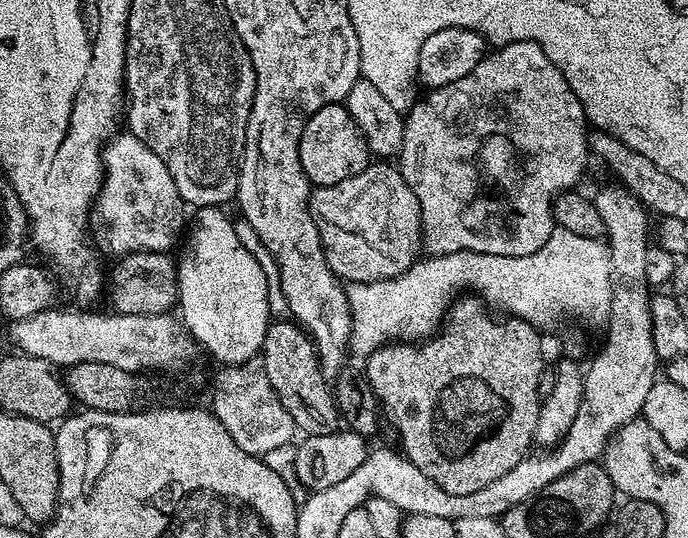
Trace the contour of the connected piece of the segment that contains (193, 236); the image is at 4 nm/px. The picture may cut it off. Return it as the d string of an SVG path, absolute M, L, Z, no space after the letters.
M223 207L197 208L196 225L188 232L184 253L178 256L176 281L178 282L178 316L187 333L202 346L220 366L235 366L251 361L260 351L270 323L267 276L250 249L238 240L235 226L224 213Z

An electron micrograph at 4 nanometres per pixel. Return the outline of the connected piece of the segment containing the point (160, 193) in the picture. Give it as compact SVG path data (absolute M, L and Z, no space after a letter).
M131 134L113 135L102 149L104 178L94 201L96 236L112 258L132 252L165 252L171 249L180 228L182 201L170 170L150 146Z

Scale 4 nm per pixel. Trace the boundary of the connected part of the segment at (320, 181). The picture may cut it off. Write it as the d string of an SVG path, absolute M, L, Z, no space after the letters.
M343 103L322 106L322 110L318 110L308 119L302 130L298 158L309 185L317 188L334 186L334 182L342 182L366 170L370 163L366 142Z

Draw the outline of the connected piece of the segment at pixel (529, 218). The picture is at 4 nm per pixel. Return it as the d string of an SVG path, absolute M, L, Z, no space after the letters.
M514 42L489 51L483 60L466 74L466 78L458 78L458 82L450 82L441 88L433 88L427 94L415 101L404 116L404 133L402 146L398 153L398 167L406 186L414 190L420 207L420 234L422 248L428 256L445 256L455 252L467 252L473 246L482 246L486 254L499 256L532 255L546 244L552 234L554 221L552 219L552 202L561 190L572 190L577 187L584 167L590 161L588 132L584 108L578 102L574 90L562 78L558 66L546 58L546 54L534 42Z

